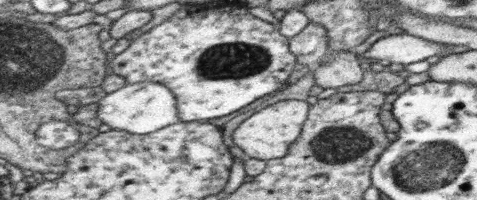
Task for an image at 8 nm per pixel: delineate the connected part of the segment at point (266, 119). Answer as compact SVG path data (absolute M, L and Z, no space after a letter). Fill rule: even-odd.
M287 99L274 104L267 103L267 109L251 115L241 127L235 131L235 143L253 159L268 162L270 159L284 158L291 145L300 137L301 123L305 122L307 115L307 102Z

